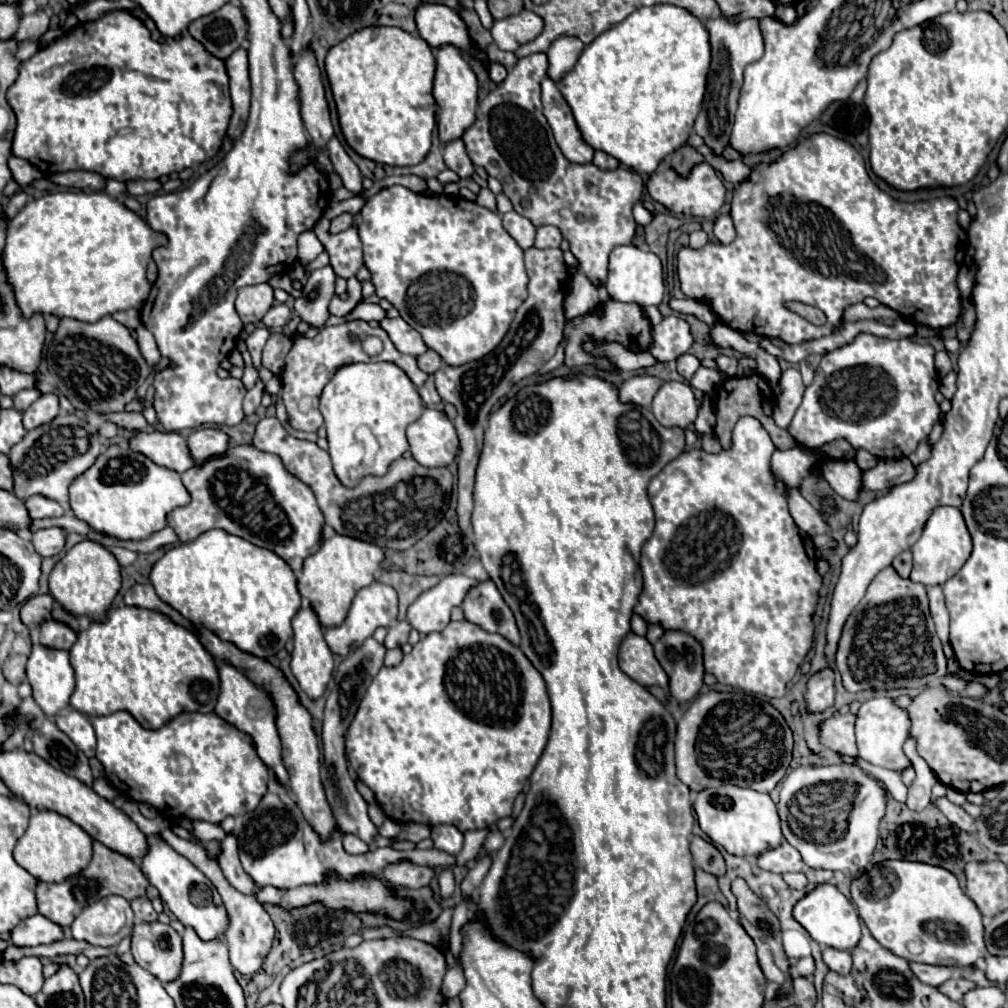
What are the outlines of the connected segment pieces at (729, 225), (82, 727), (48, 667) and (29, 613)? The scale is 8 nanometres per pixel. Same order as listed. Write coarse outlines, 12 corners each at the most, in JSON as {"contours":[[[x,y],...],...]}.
{"contours":[[[729,216],[715,220],[715,238],[729,244],[735,238],[735,228]],[[73,710],[73,744],[95,756],[95,732],[87,714]],[[33,644],[27,680],[47,716],[69,706],[69,652]],[[31,596],[21,606],[23,624],[39,624],[49,618],[55,598]]]}

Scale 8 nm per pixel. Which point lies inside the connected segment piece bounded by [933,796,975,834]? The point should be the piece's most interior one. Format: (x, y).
(956, 814)

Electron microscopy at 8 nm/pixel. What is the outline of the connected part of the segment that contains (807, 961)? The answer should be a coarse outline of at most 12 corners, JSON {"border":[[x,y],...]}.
{"border":[[811,956],[799,958],[795,968],[801,976],[811,976],[815,962]]}

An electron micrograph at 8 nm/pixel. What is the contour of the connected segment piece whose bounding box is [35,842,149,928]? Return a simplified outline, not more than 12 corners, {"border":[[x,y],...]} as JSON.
{"border":[[93,842],[85,870],[39,882],[39,914],[63,928],[85,906],[115,894],[145,896],[131,858]]}

